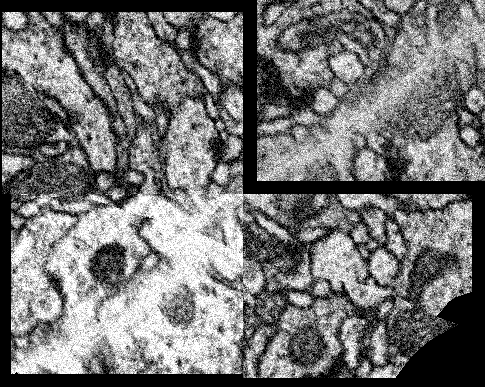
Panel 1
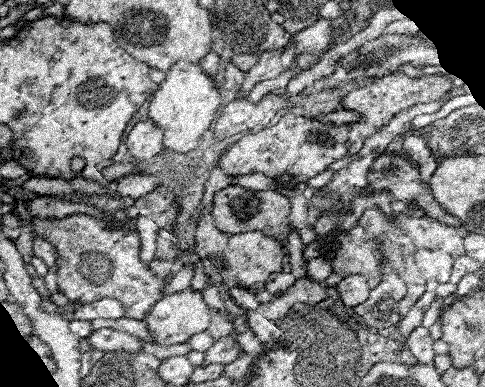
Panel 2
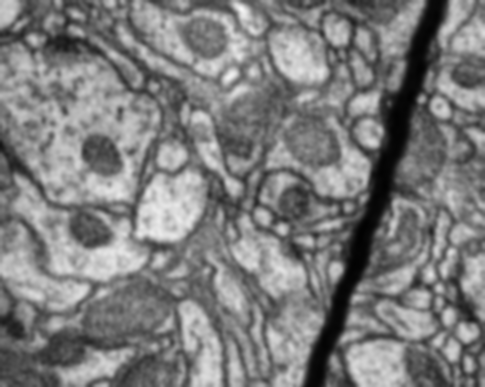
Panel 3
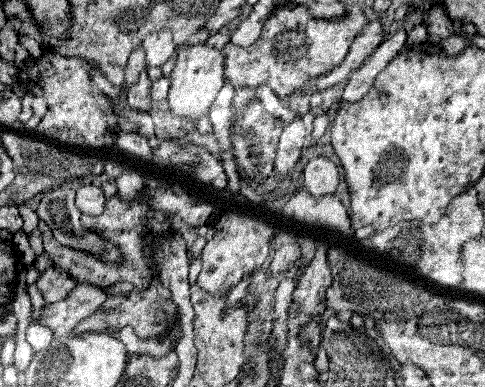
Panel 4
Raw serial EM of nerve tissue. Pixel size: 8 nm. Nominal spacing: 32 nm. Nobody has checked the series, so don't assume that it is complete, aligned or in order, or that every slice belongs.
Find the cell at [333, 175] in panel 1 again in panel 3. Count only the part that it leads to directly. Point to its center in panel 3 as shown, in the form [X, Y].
[314, 146]

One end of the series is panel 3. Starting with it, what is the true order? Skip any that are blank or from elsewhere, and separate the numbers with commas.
3, 1, 4, 2

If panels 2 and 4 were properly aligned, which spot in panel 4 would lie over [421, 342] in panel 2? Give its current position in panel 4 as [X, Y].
[6, 219]

